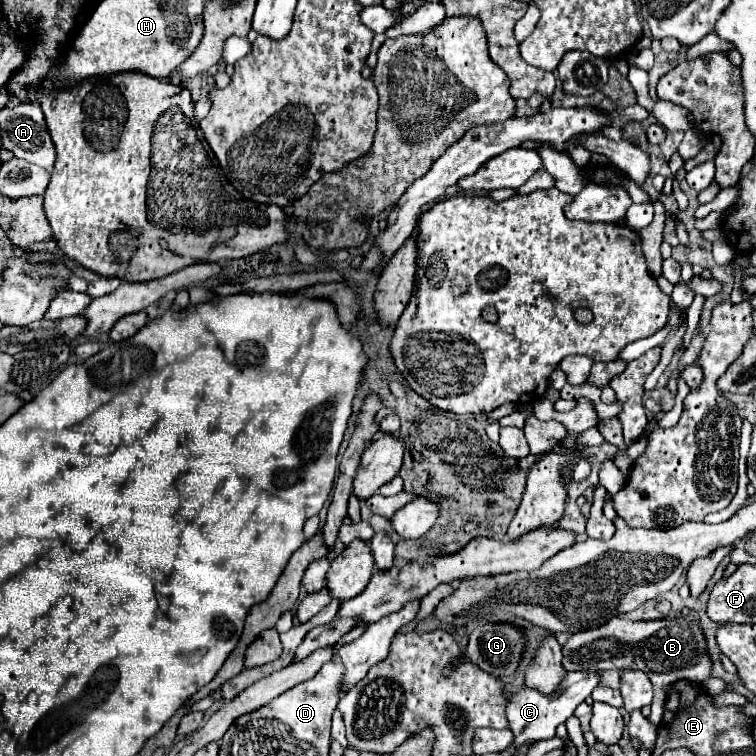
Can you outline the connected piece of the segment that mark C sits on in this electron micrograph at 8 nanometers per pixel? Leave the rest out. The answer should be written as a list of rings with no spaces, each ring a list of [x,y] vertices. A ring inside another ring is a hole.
[[[569,671],[563,677],[563,683],[559,683],[559,687],[555,689],[555,693],[545,695],[537,689],[527,687],[527,685],[521,685],[513,695],[507,693],[505,715],[509,721],[509,729],[515,735],[515,743],[513,743],[511,751],[515,751],[527,739],[551,739],[551,737],[555,737],[557,725],[565,723],[573,715],[575,707],[591,695],[591,691],[597,687],[597,683],[599,683],[599,677],[595,671]]]

